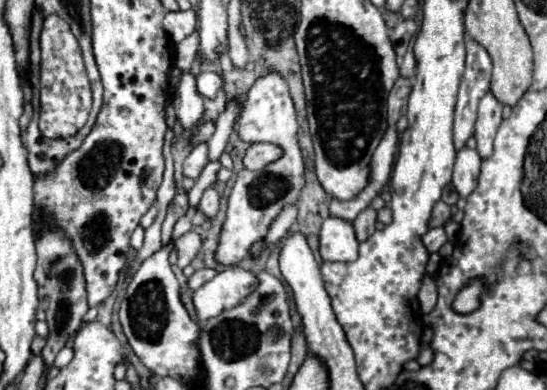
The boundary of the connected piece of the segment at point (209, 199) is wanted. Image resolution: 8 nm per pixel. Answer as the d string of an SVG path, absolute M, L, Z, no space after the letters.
M207 189L201 197L201 203L199 203L199 211L207 217L207 219L213 219L219 211L219 193L215 189Z

